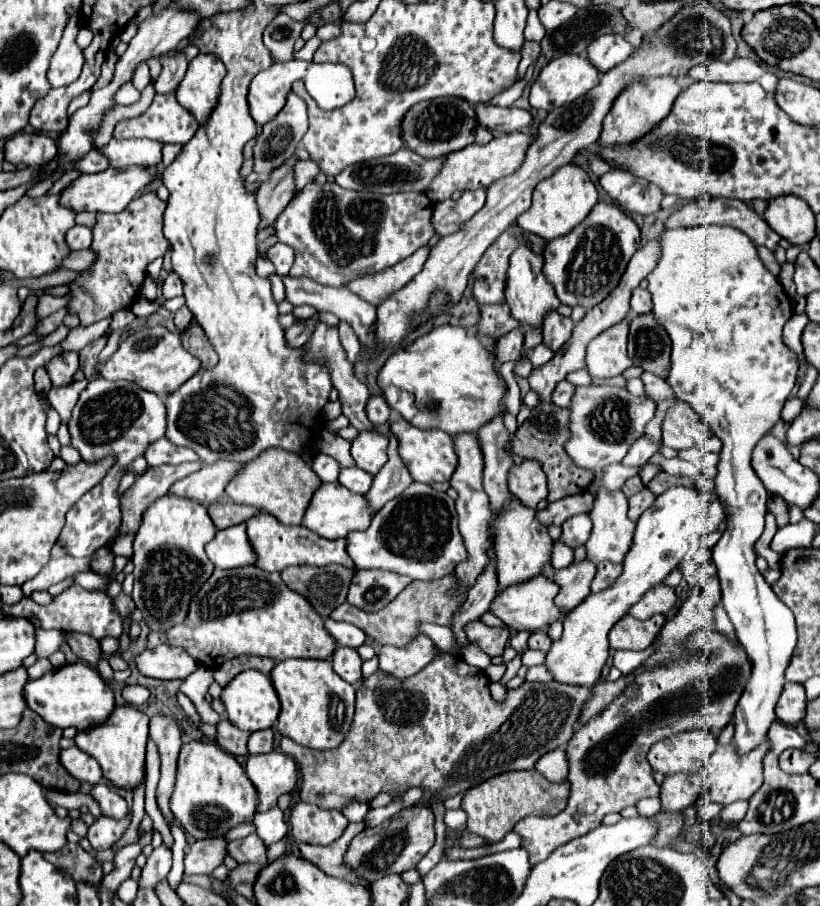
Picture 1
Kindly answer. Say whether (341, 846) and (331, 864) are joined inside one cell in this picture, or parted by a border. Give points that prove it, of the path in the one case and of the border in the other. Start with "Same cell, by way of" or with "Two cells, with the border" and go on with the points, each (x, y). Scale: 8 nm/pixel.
Same cell, by way of (337, 855)

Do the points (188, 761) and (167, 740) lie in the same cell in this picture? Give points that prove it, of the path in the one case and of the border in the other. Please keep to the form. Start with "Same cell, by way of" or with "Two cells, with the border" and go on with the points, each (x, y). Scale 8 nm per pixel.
Two cells, with the border (177, 823), (176, 819), (174, 819), (174, 814), (170, 809), (170, 799), (172, 798), (172, 793), (175, 789), (177, 777), (177, 762), (183, 744)

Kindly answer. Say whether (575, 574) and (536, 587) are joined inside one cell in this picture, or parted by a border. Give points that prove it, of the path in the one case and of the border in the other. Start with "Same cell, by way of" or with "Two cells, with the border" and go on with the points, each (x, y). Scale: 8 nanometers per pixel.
Two cells, with the border (553, 580), (558, 584), (559, 587), (558, 594), (555, 598), (555, 604), (566, 615)

